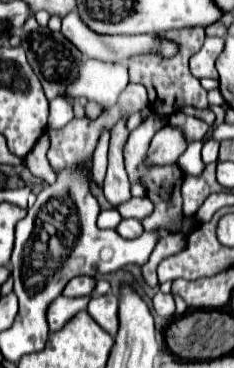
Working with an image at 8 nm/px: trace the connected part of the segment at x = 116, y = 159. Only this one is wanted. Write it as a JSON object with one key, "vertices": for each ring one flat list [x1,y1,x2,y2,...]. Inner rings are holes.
{"vertices":[[126,119,118,121,114,129,110,131,110,151,108,151,108,173,104,179,104,195,110,201,112,207,118,207,118,203,126,203,126,199,132,197,130,193,130,181,124,169,124,157,122,157,122,145,126,143,128,131,126,131]]}

